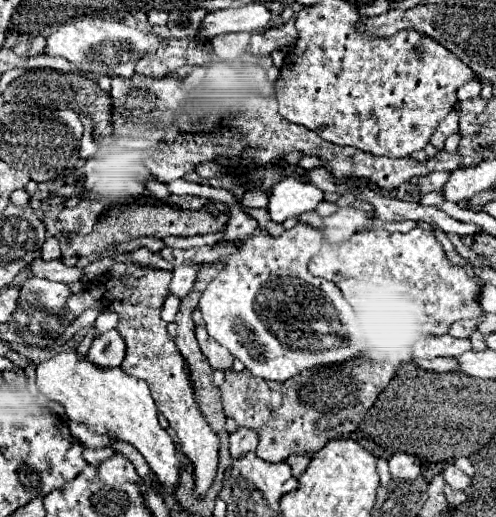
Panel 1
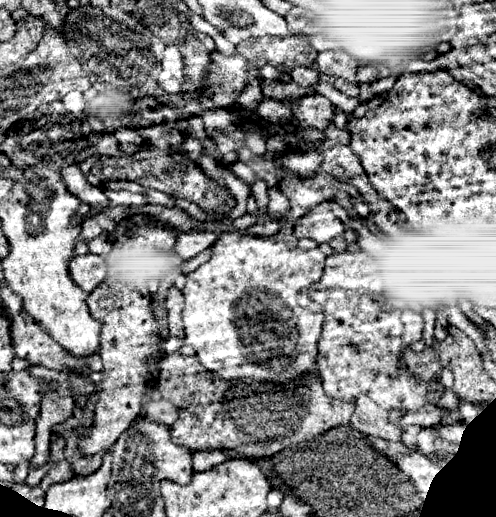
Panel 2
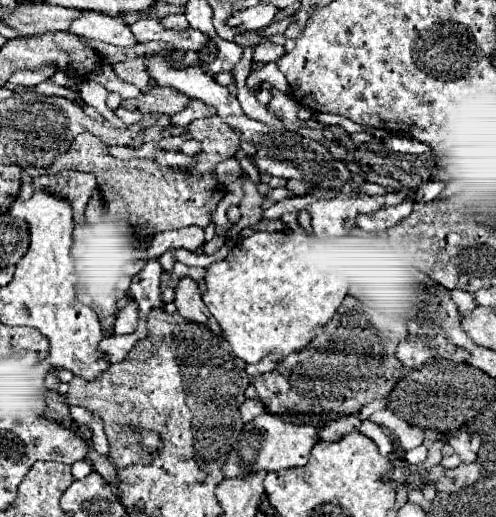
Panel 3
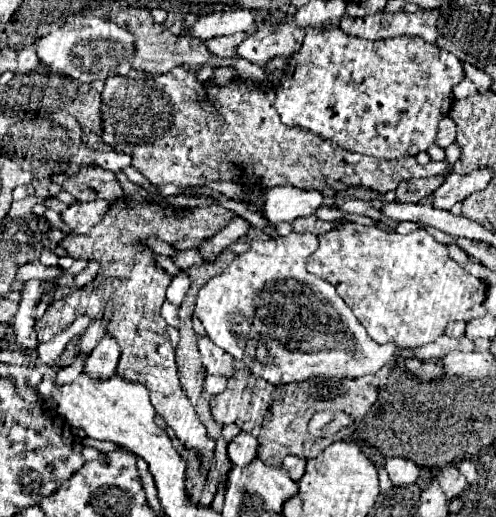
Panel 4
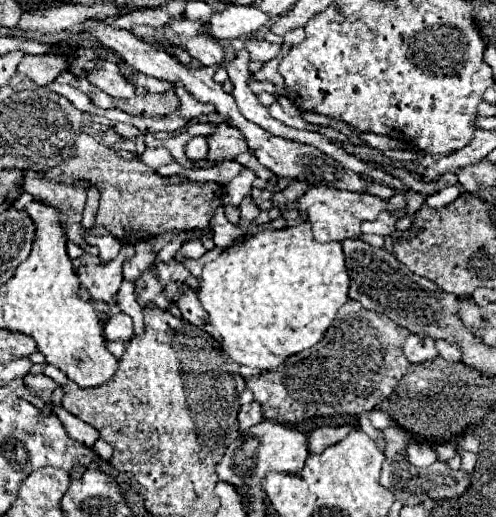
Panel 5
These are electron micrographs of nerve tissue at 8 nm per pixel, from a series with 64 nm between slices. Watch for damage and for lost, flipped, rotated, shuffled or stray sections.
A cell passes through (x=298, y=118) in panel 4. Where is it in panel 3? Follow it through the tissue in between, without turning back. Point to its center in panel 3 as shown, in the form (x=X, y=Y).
(x=418, y=62)

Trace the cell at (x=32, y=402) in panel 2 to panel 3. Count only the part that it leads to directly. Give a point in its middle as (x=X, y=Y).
(x=91, y=502)

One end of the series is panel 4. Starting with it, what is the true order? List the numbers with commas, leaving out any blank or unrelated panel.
4, 1, 2, 5, 3

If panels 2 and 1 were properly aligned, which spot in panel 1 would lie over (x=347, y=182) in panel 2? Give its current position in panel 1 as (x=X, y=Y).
(x=300, y=145)

